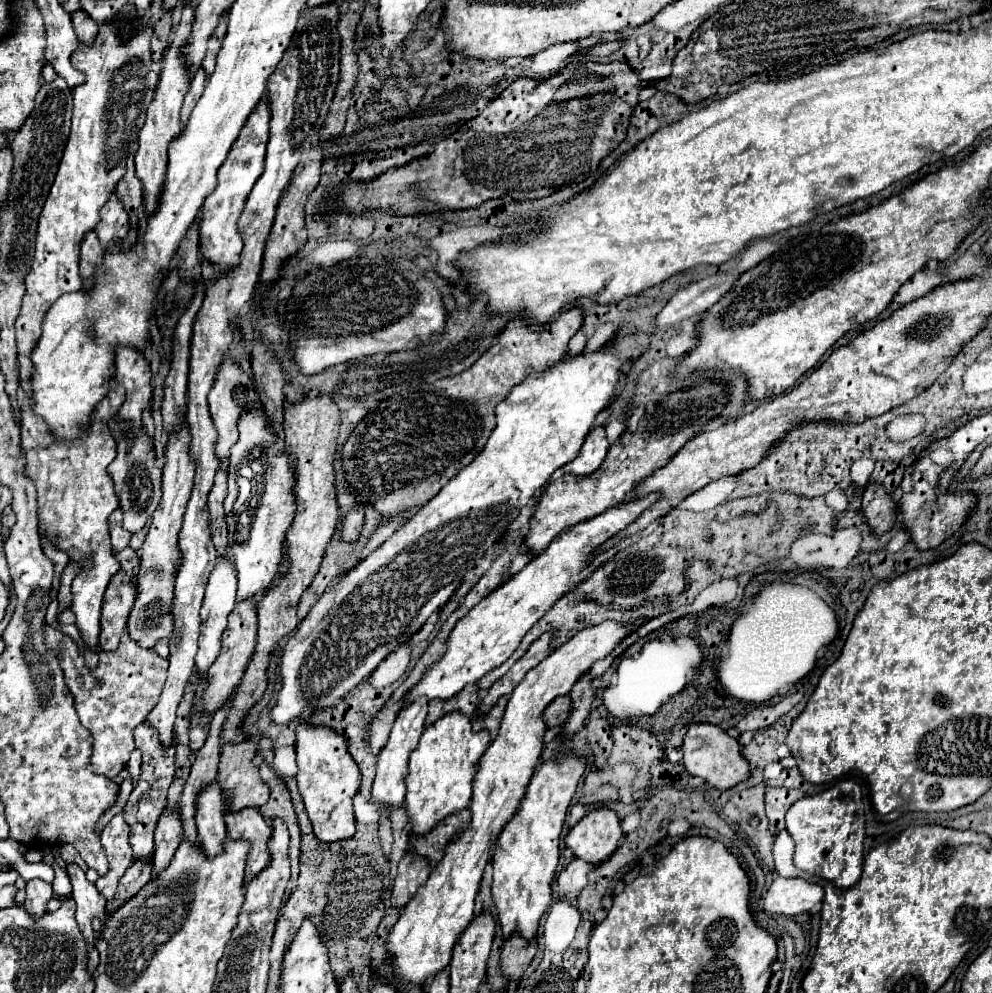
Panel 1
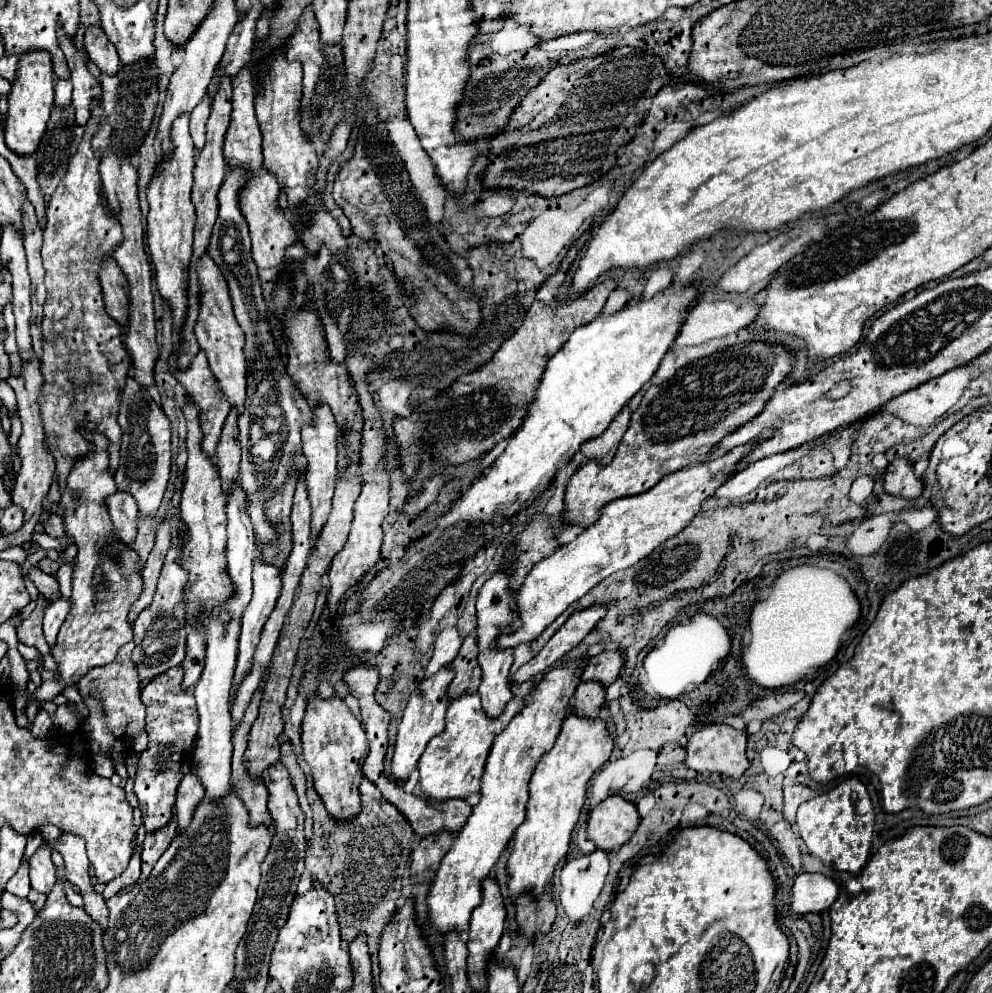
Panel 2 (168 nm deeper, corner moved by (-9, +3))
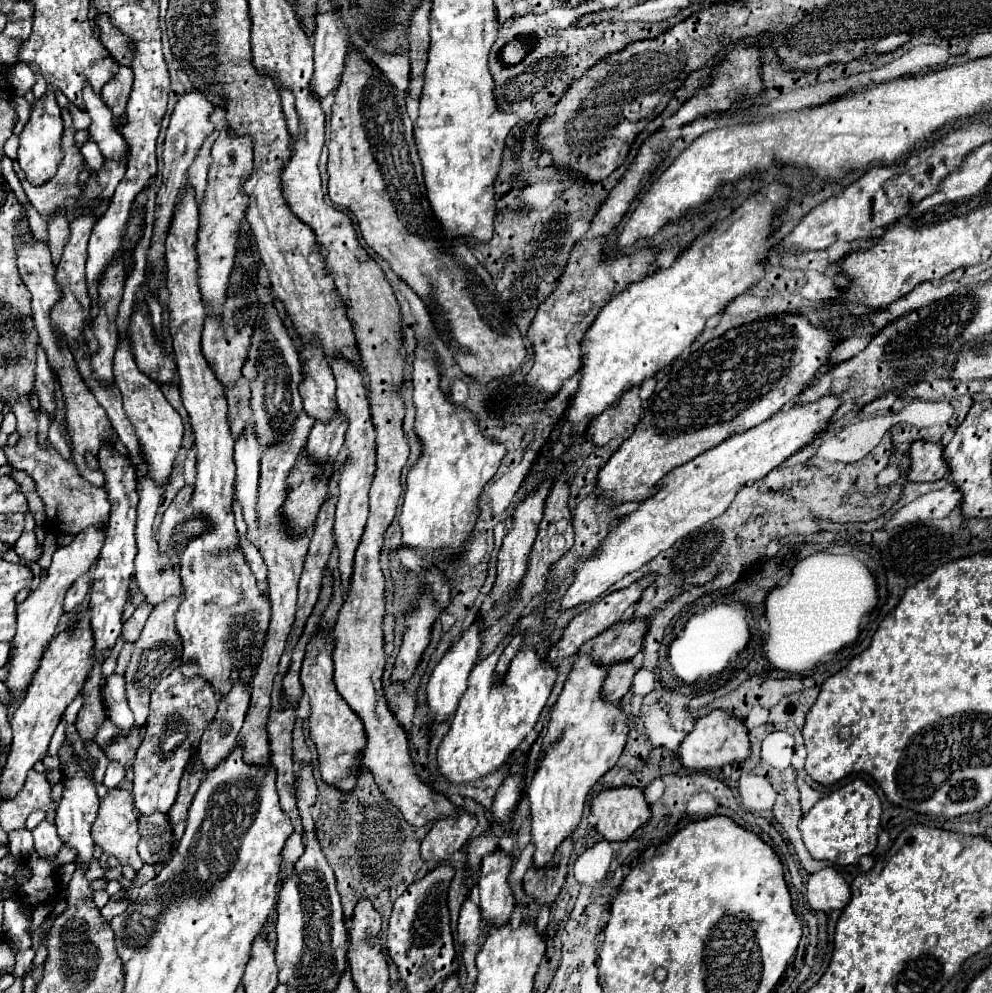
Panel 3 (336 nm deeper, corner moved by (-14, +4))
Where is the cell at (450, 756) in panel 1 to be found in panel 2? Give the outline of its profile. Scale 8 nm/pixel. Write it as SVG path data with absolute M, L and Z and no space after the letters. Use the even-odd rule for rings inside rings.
M466 693L452 699L446 713L446 729L432 737L418 761L422 791L438 801L448 801L454 797L464 799L468 793L480 791L482 767L486 765L486 755L490 753L494 739L504 731L510 719L522 711L524 705L524 697L512 697L498 717L488 717L480 705L480 693Z

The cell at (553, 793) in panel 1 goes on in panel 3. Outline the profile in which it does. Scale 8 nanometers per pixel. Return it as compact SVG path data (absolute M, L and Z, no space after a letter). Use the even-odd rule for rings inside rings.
M581 654L573 664L565 688L551 712L547 734L543 736L545 756L527 786L527 796L531 800L531 842L535 844L535 868L545 866L553 858L559 844L571 836L581 822L589 790L617 764L625 748L629 732L627 716L617 708L617 704L601 700L605 674L607 668L597 666L589 654Z

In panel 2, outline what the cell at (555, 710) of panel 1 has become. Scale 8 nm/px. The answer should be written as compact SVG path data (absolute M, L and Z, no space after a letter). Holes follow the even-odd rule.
M582 681L574 693L574 711L584 717L598 715L604 705L606 687L598 681Z

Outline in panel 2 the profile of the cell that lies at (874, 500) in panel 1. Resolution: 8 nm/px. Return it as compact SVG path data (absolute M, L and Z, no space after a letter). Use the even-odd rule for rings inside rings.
M900 457L888 465L884 475L884 489L890 495L916 499L924 491L924 481L922 477L916 477L914 463L906 457Z

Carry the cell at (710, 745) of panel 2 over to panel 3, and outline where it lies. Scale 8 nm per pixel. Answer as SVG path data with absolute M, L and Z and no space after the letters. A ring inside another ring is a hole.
M713 710L707 716L699 718L693 732L685 736L685 740L679 746L679 760L689 770L717 770L727 764L739 764L747 760L751 754L751 744L747 736L747 728L741 720L731 718L729 714L723 714L723 710Z

